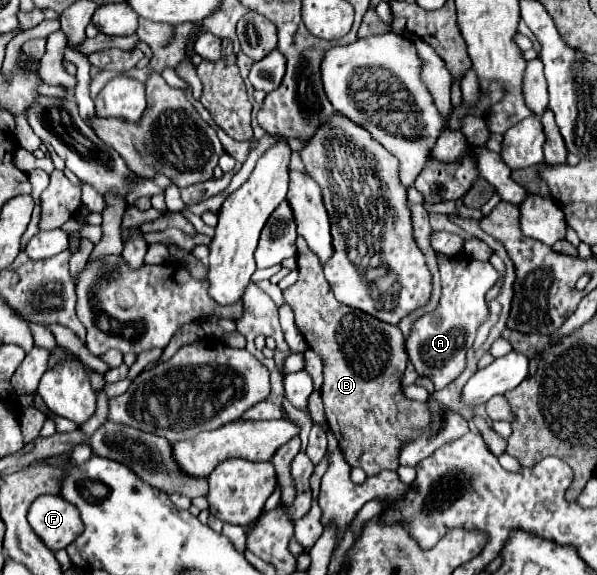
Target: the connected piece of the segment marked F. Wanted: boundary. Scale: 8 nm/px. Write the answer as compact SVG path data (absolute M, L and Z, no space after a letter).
M39 495L33 501L27 519L41 541L53 551L65 549L83 531L77 507L61 495Z

